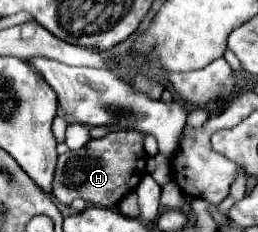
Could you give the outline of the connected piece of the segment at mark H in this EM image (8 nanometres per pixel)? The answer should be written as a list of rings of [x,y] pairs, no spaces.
[[[119,130],[109,132],[103,138],[89,140],[81,150],[69,150],[59,156],[55,178],[53,178],[53,196],[69,206],[75,198],[83,198],[95,206],[113,208],[117,202],[133,192],[145,174],[147,154],[143,150],[143,134],[137,130]]]

